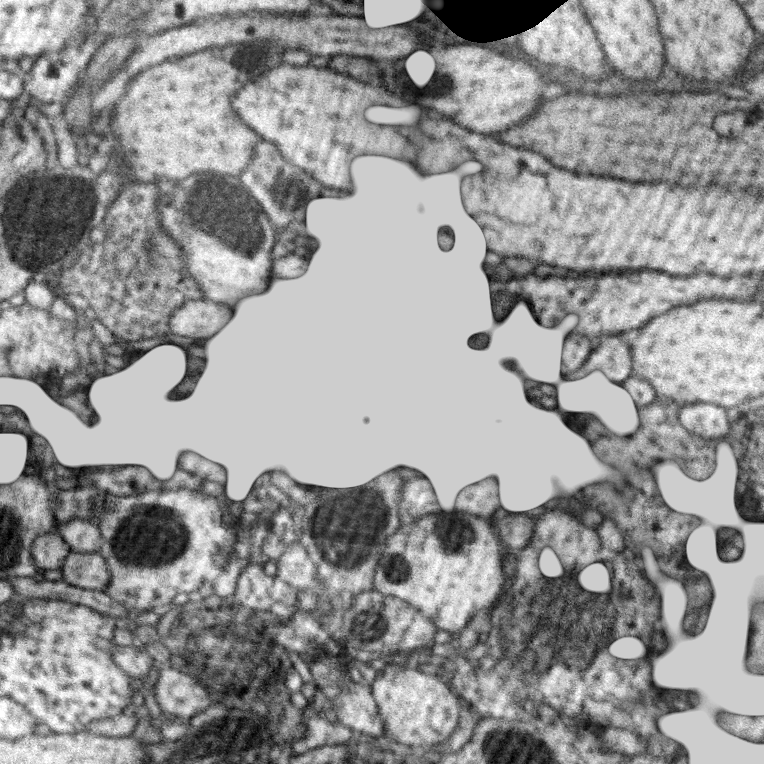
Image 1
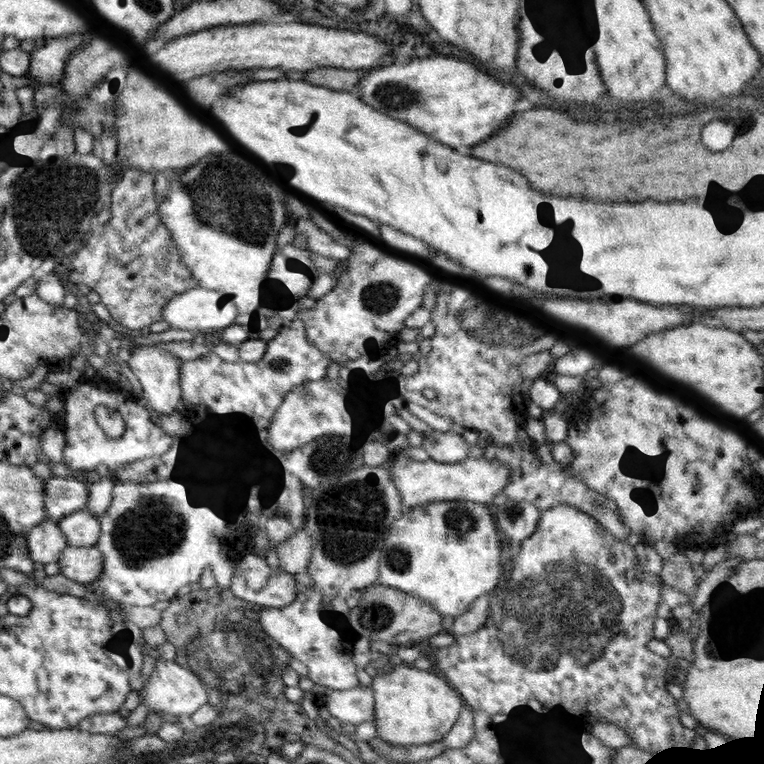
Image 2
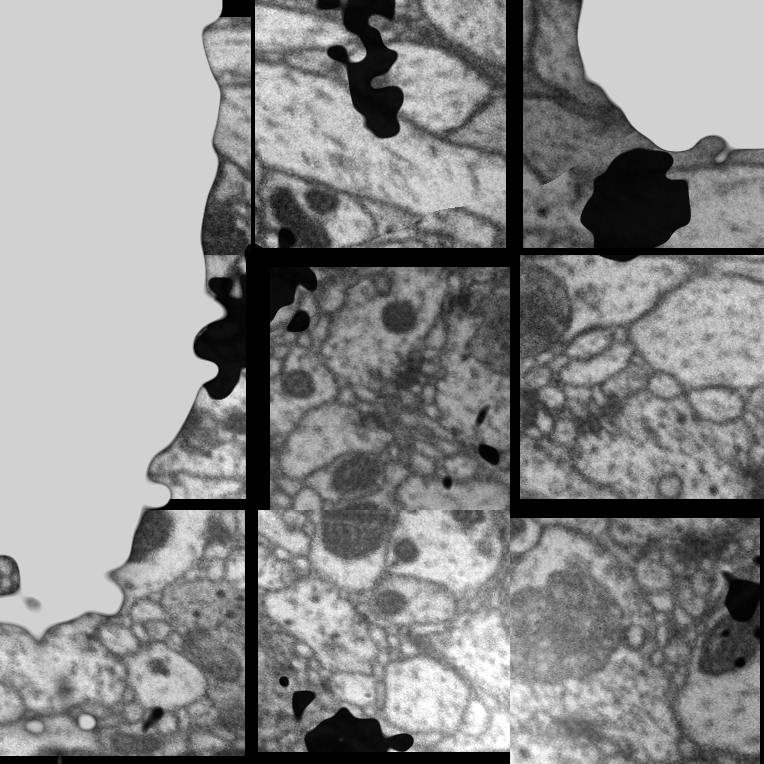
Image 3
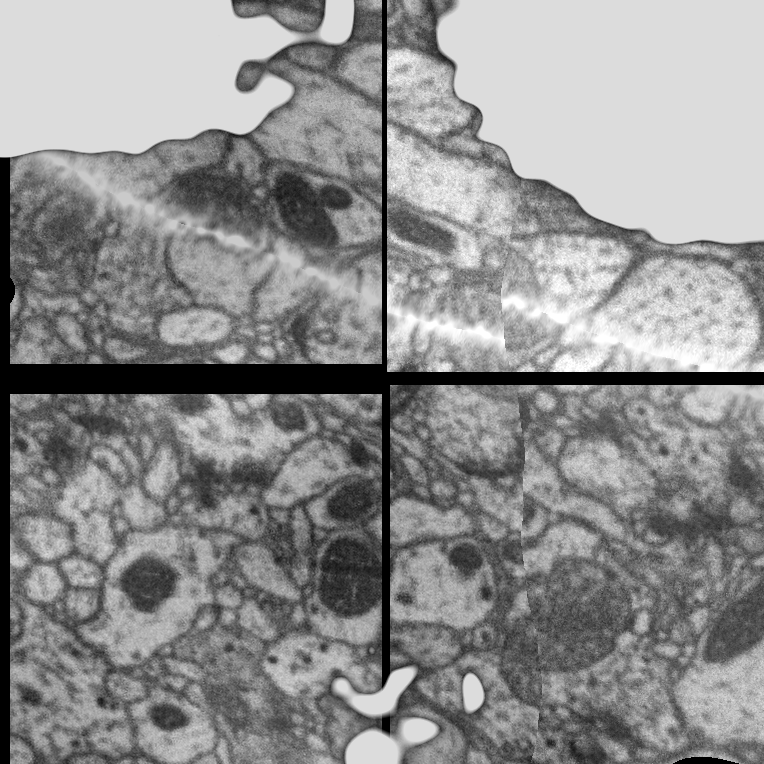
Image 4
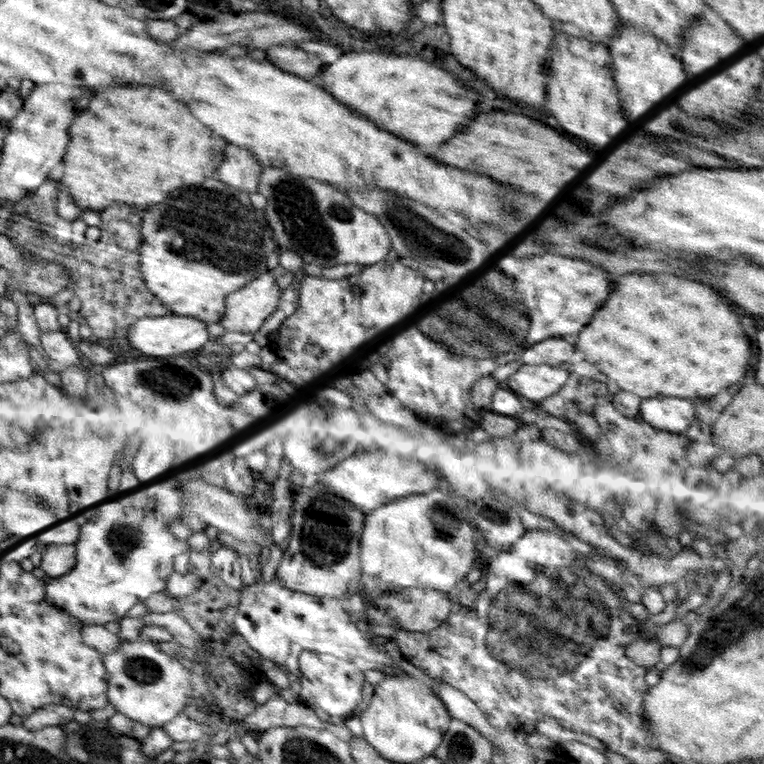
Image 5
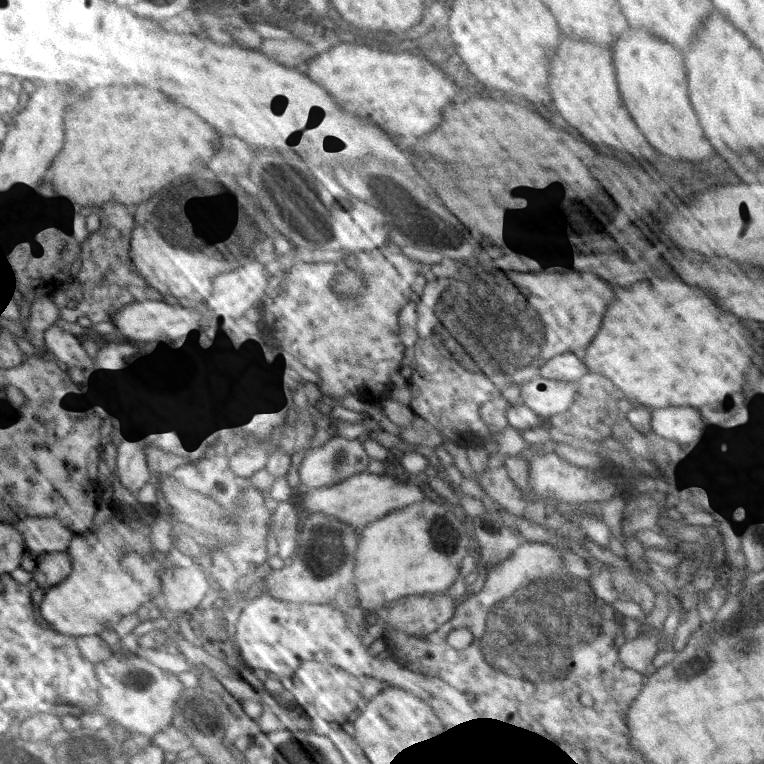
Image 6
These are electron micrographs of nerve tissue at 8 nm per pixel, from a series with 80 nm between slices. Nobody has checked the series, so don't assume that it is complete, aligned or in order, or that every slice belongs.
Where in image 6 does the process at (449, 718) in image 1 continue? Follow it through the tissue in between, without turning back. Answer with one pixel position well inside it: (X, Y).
(399, 732)

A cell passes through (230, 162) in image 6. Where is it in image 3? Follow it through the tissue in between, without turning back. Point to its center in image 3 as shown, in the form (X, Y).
(237, 189)

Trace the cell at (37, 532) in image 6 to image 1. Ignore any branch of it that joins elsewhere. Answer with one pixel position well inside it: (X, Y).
(83, 535)

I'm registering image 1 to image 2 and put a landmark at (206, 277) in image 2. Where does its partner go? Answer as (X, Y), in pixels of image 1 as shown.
(199, 287)

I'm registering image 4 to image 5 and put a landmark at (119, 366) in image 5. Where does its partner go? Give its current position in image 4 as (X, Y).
(138, 359)

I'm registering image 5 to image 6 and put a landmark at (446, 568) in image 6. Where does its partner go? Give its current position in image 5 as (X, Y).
(446, 558)

